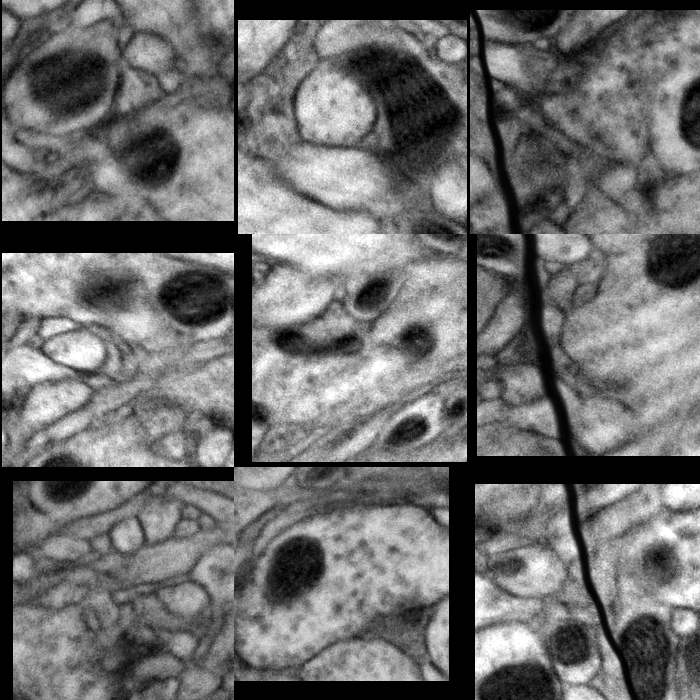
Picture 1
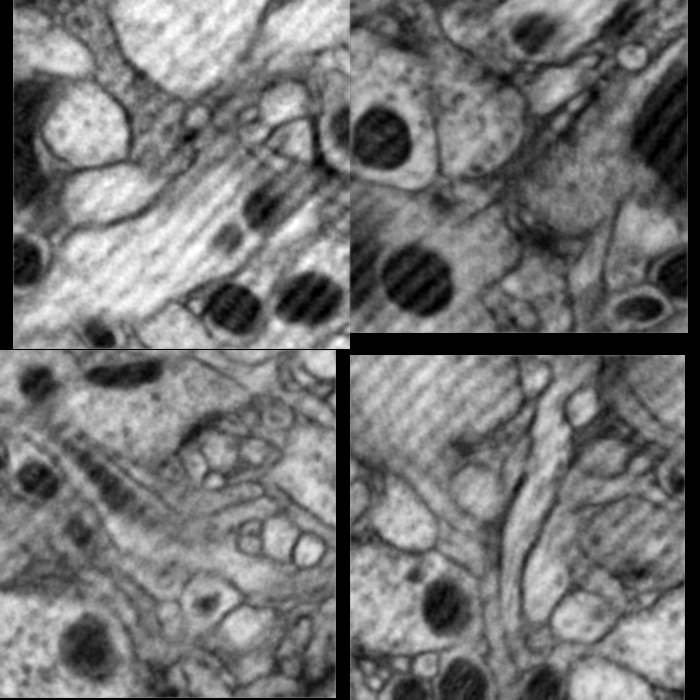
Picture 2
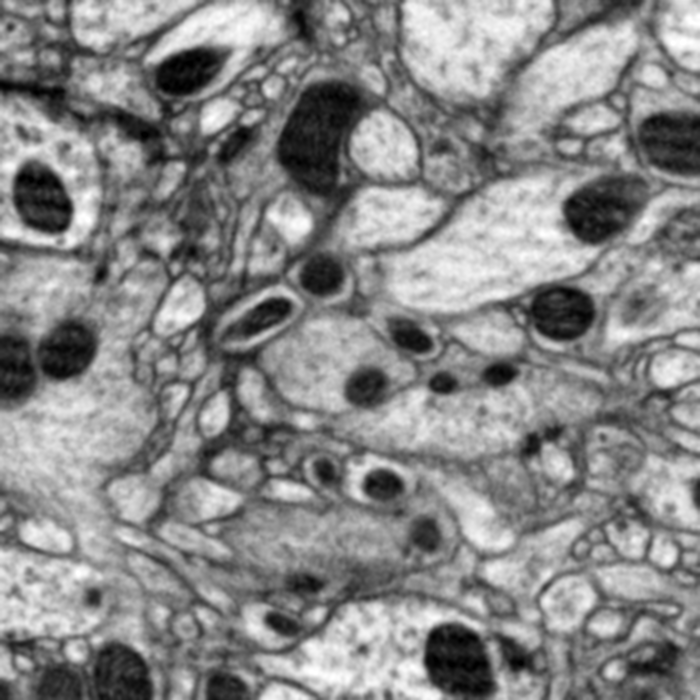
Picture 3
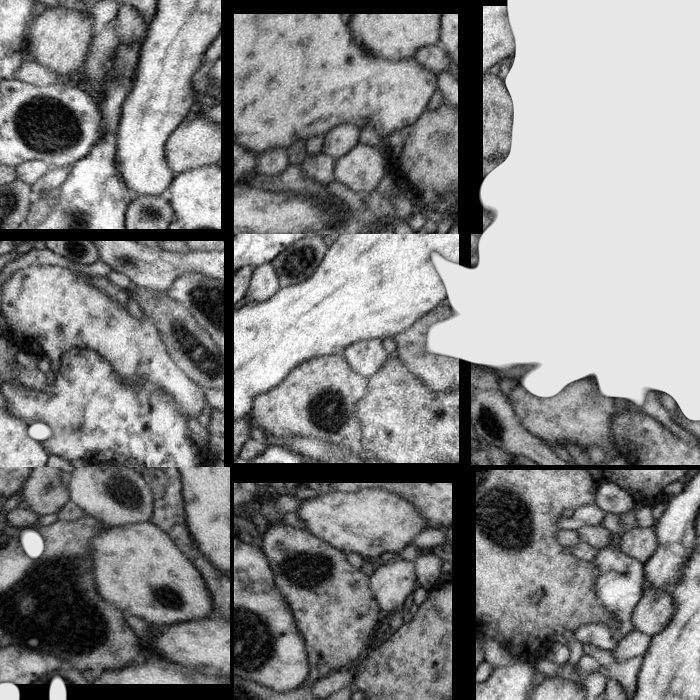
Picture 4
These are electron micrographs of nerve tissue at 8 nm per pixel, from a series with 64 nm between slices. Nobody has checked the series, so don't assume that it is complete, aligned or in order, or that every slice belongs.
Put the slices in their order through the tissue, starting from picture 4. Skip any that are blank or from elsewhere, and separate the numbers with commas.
4, 2, 1, 3

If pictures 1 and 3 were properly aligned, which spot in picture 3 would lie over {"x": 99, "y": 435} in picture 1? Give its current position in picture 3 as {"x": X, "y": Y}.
{"x": 669, "y": 455}

